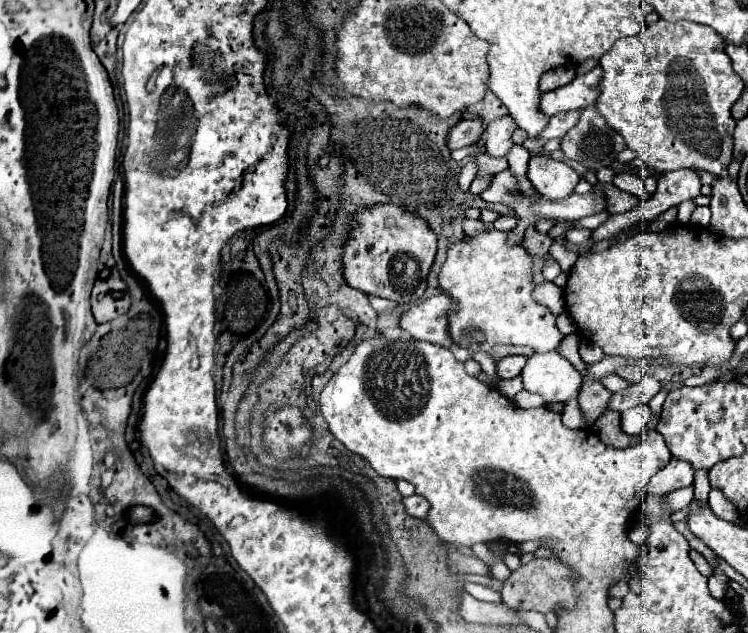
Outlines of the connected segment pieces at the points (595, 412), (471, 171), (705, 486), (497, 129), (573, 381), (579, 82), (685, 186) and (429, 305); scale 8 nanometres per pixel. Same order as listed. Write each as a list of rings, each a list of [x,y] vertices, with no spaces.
[[[583,381],[583,389],[579,393],[579,409],[585,421],[589,421],[587,427],[591,427],[601,411],[605,411],[611,395],[613,393],[607,391],[599,381]]]
[[[472,157],[463,167],[459,175],[458,183],[461,190],[467,191],[469,189],[472,181],[475,179],[476,173],[477,166],[475,165],[475,157]]]
[[[699,469],[695,473],[693,487],[695,487],[695,501],[697,501],[697,505],[699,507],[707,505],[707,495],[711,491],[711,485],[709,485],[709,479],[707,479],[707,469]]]
[[[505,115],[497,121],[493,121],[487,127],[487,139],[485,139],[485,153],[491,157],[503,157],[507,159],[509,149],[513,147],[511,141],[511,133],[515,131],[515,121],[511,119],[511,115]]]
[[[535,353],[521,371],[527,391],[539,393],[547,403],[567,403],[581,387],[581,373],[559,353]]]
[[[597,65],[589,73],[577,75],[571,83],[541,93],[539,111],[547,117],[553,117],[559,111],[573,111],[573,109],[585,109],[589,105],[595,105],[599,79],[601,79],[601,67]]]
[[[679,169],[679,171],[663,173],[657,181],[657,191],[649,201],[639,203],[635,209],[627,213],[609,215],[609,219],[591,233],[591,239],[593,243],[609,239],[625,231],[627,227],[645,219],[655,219],[657,215],[665,213],[669,207],[679,205],[681,201],[691,201],[697,195],[701,195],[701,181],[699,181],[697,171]]]
[[[439,293],[435,297],[429,297],[421,303],[411,305],[407,311],[403,311],[401,319],[399,319],[399,327],[403,331],[407,331],[409,335],[413,335],[415,339],[449,347],[456,359],[465,363],[467,359],[471,358],[469,351],[455,345],[447,333],[449,307],[451,307],[451,301],[447,295]]]

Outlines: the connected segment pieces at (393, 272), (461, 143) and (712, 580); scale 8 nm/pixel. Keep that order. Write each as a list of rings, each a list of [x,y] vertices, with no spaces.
[[[383,203],[353,215],[349,235],[341,249],[343,279],[349,287],[395,303],[409,303],[417,295],[423,295],[427,287],[427,273],[435,259],[437,237],[433,229],[425,225],[423,217],[417,217],[399,205]]]
[[[463,119],[457,125],[453,125],[453,129],[449,129],[447,145],[449,149],[461,149],[467,145],[473,145],[479,141],[481,133],[483,133],[483,127],[479,119],[471,119],[471,121]]]
[[[715,573],[713,577],[709,577],[709,593],[717,599],[725,599],[725,589],[729,585],[729,579],[721,573]]]

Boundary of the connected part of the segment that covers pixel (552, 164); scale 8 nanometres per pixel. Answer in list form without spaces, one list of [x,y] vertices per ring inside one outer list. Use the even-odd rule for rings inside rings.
[[[533,155],[527,165],[527,179],[543,197],[557,201],[569,197],[581,177],[563,161],[555,161],[549,155]]]

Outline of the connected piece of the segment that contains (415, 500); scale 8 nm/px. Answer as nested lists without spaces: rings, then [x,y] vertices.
[[[411,495],[411,497],[405,497],[403,499],[403,505],[407,509],[407,513],[411,517],[417,517],[417,519],[423,519],[429,511],[429,503],[421,497],[421,495]]]

